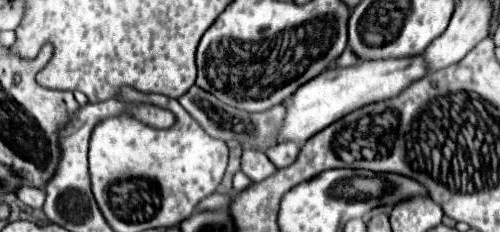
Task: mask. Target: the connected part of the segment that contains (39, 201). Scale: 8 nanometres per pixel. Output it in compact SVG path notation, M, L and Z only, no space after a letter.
M25 184L25 188L21 188L21 192L17 192L19 200L31 208L43 208L45 202L45 192L41 188L33 188L29 184Z

